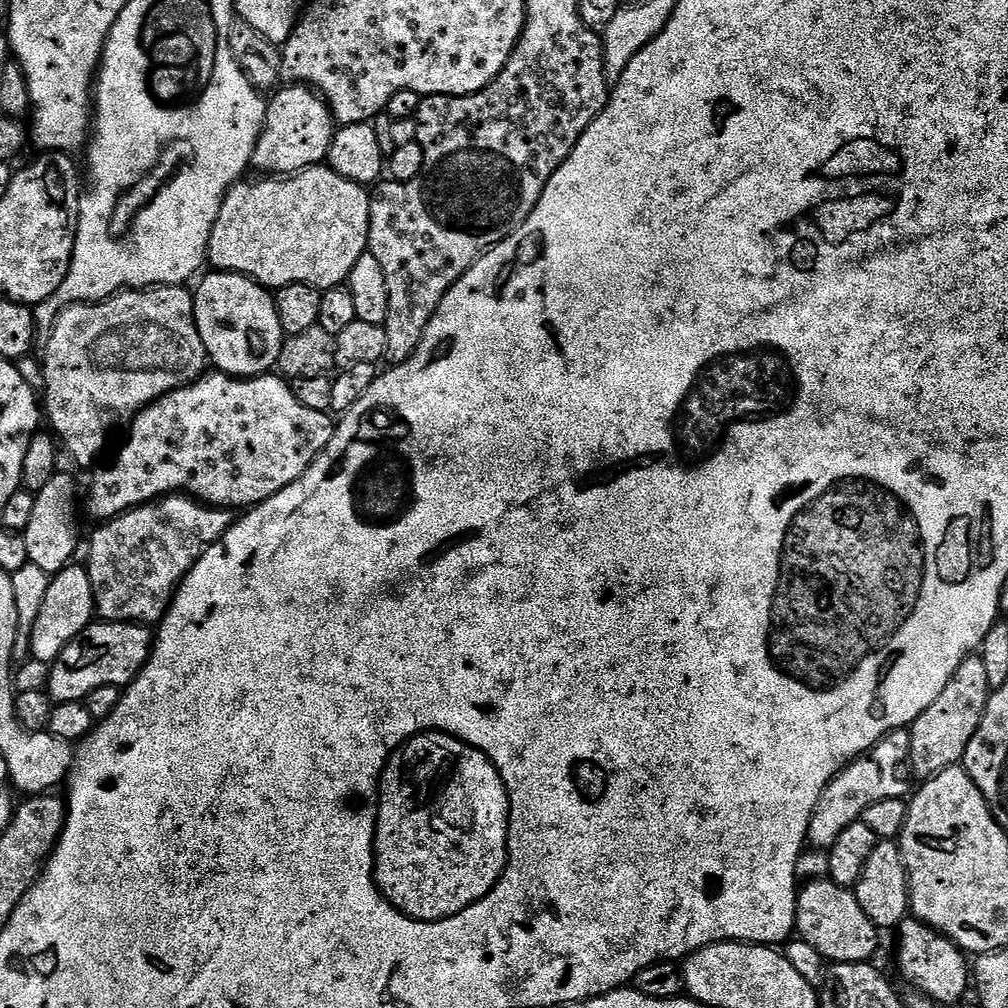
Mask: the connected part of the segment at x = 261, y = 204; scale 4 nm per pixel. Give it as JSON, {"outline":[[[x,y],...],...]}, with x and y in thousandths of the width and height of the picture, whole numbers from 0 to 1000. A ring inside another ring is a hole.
{"outline":[[[324,165],[305,167],[303,171],[295,171],[293,175],[254,178],[258,179],[250,179],[247,183],[235,181],[222,193],[220,208],[216,212],[216,216],[212,220],[212,228],[208,232],[205,261],[210,262],[211,267],[220,270],[238,270],[250,278],[255,278],[267,288],[289,282],[307,282],[318,288],[338,285],[344,279],[347,268],[351,268],[351,260],[355,260],[355,256],[359,256],[359,252],[365,249],[365,229],[367,228],[367,208],[369,207],[369,195],[366,188],[355,181],[347,181],[343,177],[339,177],[339,173],[335,173],[330,167]]]}

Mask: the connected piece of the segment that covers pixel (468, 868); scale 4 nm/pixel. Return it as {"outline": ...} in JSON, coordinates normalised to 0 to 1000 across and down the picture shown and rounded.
{"outline":[[[421,730],[421,734],[405,738],[405,742],[389,754],[389,762],[385,762],[385,770],[381,770],[381,802],[377,802],[377,861],[374,861],[376,883],[380,889],[409,911],[439,909],[440,905],[460,901],[460,897],[464,897],[464,893],[472,893],[476,885],[484,885],[484,877],[492,873],[496,857],[500,857],[500,782],[496,782],[496,774],[492,774],[492,766],[484,762],[484,754],[480,754],[480,750],[472,750],[468,742],[456,742],[452,734],[440,734],[440,730]]]}

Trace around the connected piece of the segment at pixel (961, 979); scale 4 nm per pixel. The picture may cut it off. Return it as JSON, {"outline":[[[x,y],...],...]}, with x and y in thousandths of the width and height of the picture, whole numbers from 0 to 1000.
{"outline":[[[908,911],[898,912],[891,922],[891,928],[893,928],[893,938],[889,940],[889,952],[893,955],[894,966],[905,976],[904,979],[938,998],[944,998],[944,995],[957,986],[959,978],[960,981],[962,978],[962,952],[948,936],[936,929],[934,925],[930,925],[922,917],[917,917],[916,914]]]}

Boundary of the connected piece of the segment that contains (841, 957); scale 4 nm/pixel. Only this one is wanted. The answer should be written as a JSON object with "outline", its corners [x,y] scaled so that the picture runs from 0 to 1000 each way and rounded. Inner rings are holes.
{"outline":[[[820,871],[803,873],[793,882],[790,890],[790,925],[793,932],[808,938],[808,942],[812,942],[812,946],[825,956],[855,956],[864,953],[865,947],[869,944],[871,923],[867,915],[859,911],[855,899],[851,899],[848,884],[831,879],[826,873]]]}

